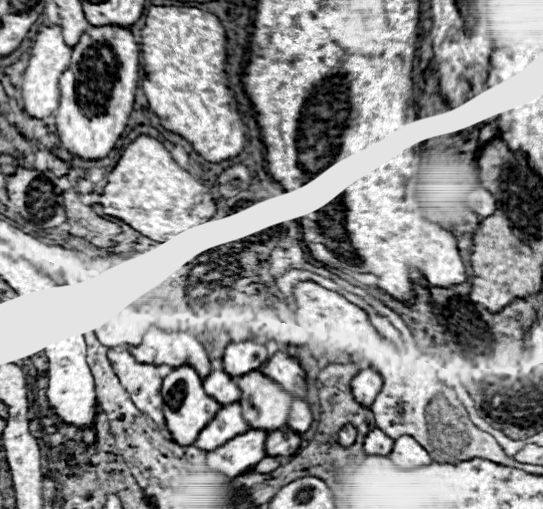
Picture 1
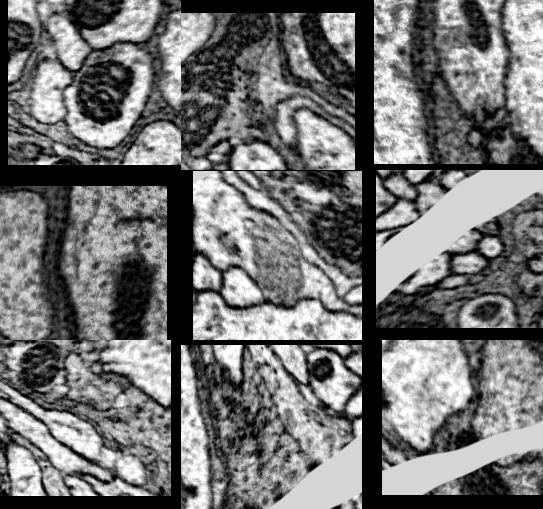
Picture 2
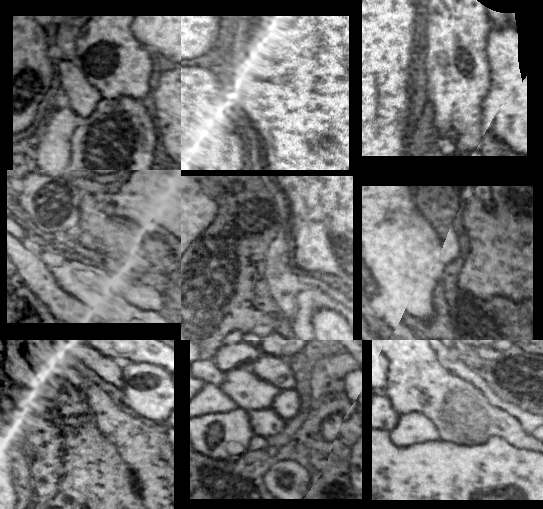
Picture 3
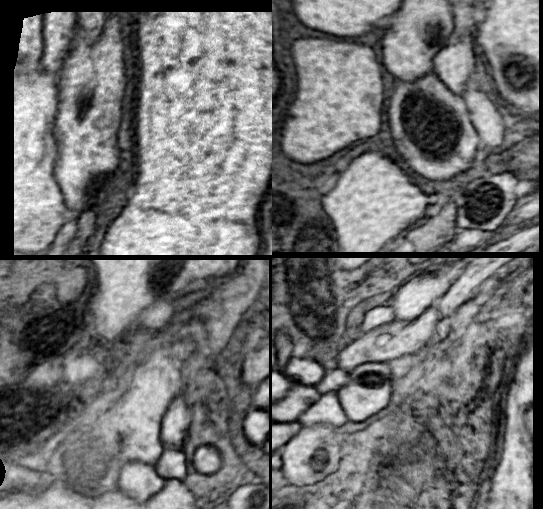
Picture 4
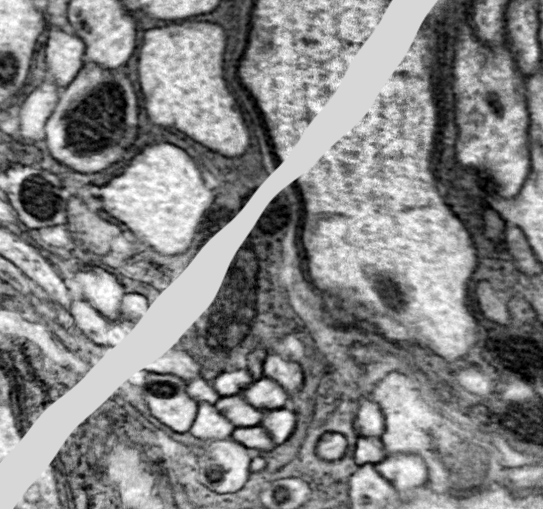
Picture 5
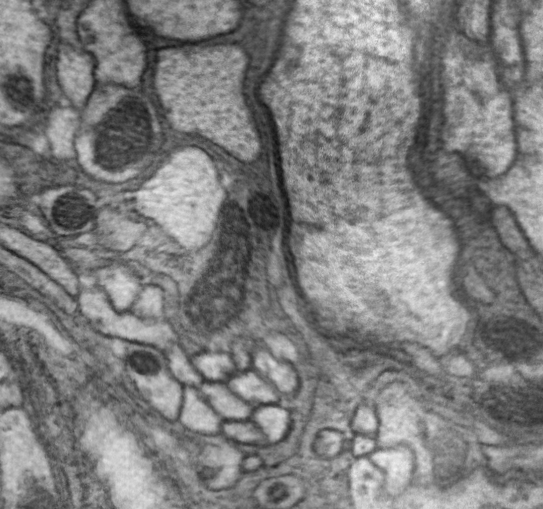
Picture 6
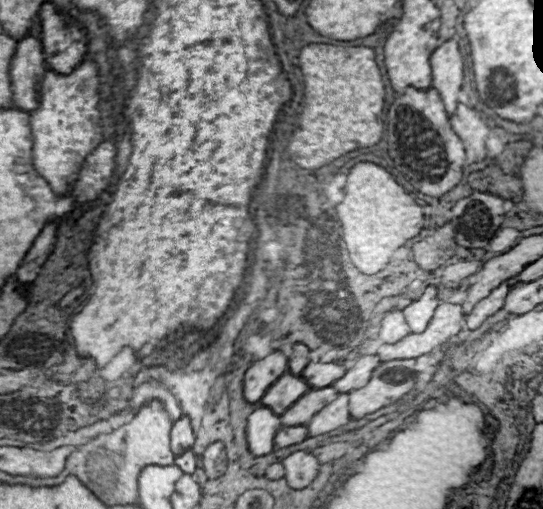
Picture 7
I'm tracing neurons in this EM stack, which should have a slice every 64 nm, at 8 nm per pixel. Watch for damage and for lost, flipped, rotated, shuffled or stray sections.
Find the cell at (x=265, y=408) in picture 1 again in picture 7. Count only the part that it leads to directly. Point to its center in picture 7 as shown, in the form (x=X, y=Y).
(x=309, y=404)

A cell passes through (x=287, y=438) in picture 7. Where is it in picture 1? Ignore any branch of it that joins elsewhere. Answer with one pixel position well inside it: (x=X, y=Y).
(x=284, y=443)

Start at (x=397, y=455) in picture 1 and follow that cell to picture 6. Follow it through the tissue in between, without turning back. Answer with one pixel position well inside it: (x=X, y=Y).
(x=397, y=463)

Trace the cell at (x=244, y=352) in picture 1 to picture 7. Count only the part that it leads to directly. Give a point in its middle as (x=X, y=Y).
(x=322, y=375)

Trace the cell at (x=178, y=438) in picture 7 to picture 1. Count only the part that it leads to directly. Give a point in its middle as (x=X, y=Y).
(x=366, y=389)

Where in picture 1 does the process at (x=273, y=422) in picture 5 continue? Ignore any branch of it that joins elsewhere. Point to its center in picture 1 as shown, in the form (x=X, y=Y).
(x=300, y=417)

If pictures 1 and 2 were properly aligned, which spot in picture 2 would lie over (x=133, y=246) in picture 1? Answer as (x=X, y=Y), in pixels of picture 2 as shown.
(x=134, y=409)

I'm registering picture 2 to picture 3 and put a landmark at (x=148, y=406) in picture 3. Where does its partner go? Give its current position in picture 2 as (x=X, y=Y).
(x=326, y=396)

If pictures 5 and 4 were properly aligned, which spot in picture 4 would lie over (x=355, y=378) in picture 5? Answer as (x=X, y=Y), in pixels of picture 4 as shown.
(x=190, y=379)

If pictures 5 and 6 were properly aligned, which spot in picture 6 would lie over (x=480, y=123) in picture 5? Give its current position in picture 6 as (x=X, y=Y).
(x=465, y=111)

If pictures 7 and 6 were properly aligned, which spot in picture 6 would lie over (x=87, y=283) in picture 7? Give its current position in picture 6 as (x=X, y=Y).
(x=460, y=279)

